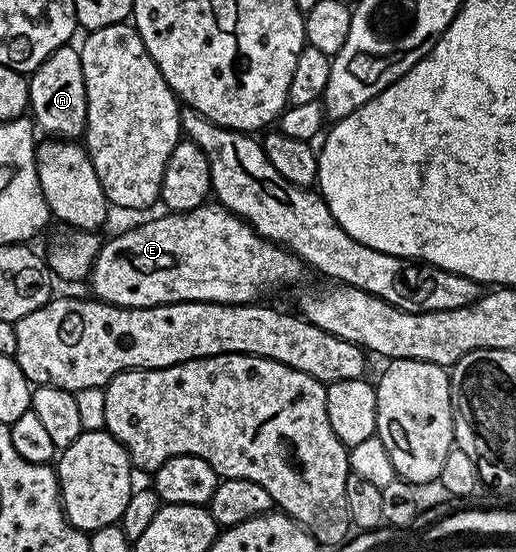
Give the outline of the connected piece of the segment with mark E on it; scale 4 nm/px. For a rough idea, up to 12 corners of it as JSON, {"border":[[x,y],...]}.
{"border":[[219,203],[100,246],[91,296],[250,305],[306,266]]}

